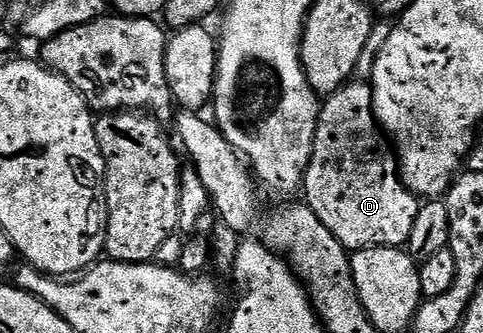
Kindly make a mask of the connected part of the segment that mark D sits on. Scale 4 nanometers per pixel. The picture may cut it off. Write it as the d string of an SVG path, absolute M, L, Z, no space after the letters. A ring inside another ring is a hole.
M349 80L347 85L340 86L333 93L327 94L323 98L318 123L316 124L316 138L314 139L314 151L310 155L310 163L304 172L304 184L302 186L303 200L322 219L322 223L343 243L344 248L349 251L358 249L382 249L385 247L404 247L407 246L410 239L410 233L413 230L414 221L418 216L422 204L421 198L417 197L411 189L405 185L404 180L400 178L398 168L398 158L384 132L380 127L380 122L376 120L376 112L372 106L372 87L367 80Z

